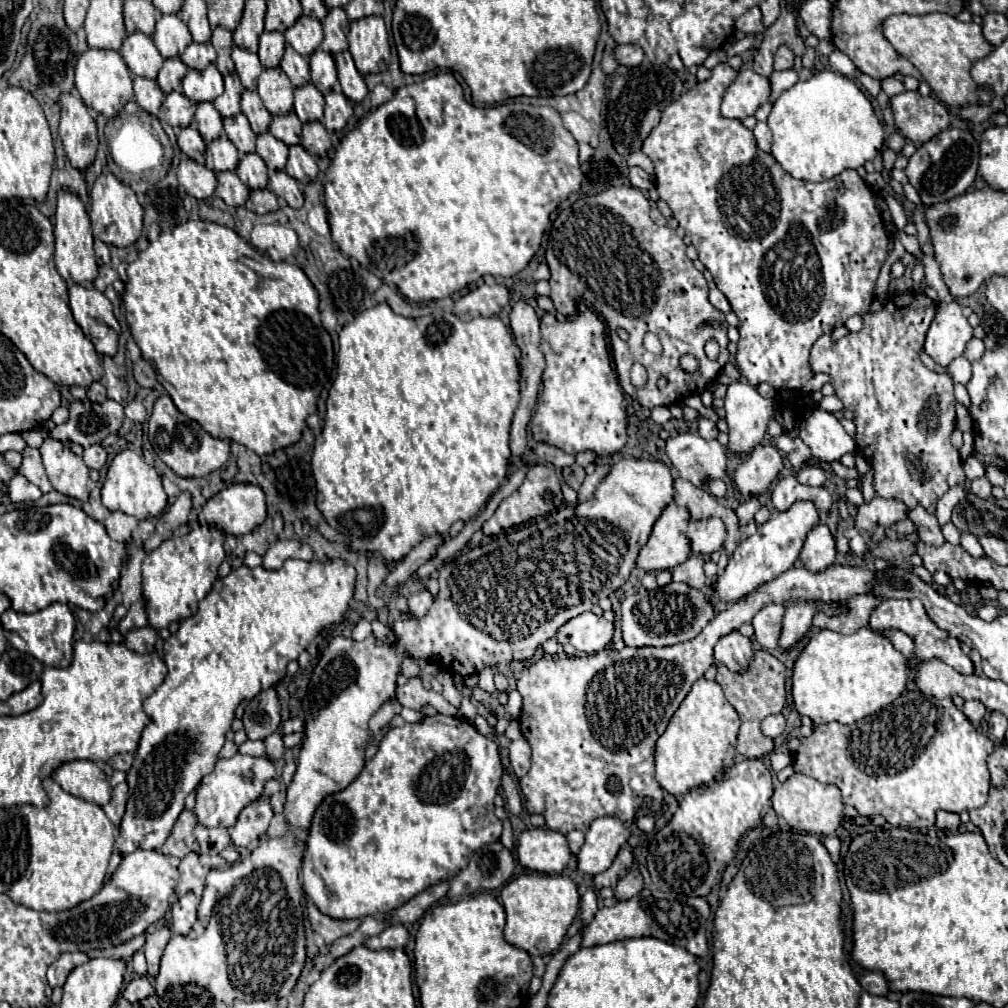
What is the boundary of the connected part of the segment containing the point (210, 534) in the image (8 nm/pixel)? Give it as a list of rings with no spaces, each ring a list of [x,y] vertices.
[[[200,526],[188,530],[180,538],[164,542],[152,550],[142,562],[142,596],[146,602],[146,616],[152,628],[166,628],[170,622],[178,622],[194,616],[198,602],[210,592],[218,578],[218,566],[222,564],[226,534],[218,528]]]

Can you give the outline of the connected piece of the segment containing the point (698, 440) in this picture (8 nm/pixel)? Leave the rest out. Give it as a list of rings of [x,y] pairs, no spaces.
[[[678,434],[666,442],[666,454],[674,470],[696,488],[726,474],[726,448],[718,440],[704,440],[698,434]]]

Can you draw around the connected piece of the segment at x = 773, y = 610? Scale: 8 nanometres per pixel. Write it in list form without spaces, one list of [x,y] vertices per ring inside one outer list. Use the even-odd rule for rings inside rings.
[[[766,604],[754,618],[754,632],[756,640],[762,648],[774,650],[778,646],[780,630],[782,630],[782,616],[784,616],[784,604]]]

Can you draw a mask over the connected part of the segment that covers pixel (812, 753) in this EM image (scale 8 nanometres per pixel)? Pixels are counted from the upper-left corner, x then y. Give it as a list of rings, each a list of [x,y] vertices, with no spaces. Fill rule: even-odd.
[[[912,686],[892,704],[852,726],[840,722],[814,726],[814,732],[808,738],[800,738],[800,748],[792,766],[804,776],[838,786],[844,804],[854,806],[862,816],[882,814],[890,826],[926,830],[934,826],[938,810],[962,812],[986,804],[990,790],[986,758],[994,748],[996,744],[986,734],[978,732],[950,698],[926,696]]]

